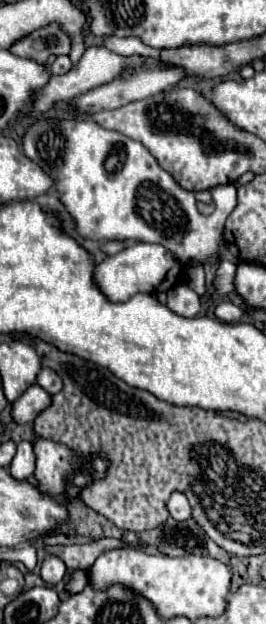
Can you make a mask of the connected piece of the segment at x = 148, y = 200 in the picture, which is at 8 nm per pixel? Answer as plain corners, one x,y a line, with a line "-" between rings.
36,117
34,123
26,129
22,145
24,153
56,181
56,189
62,193
60,199
74,217
82,237
98,241
138,239
148,243
160,243
170,249
182,263
214,263
218,259
218,241
224,235
224,221
236,207
236,187
232,183
210,189
212,197
216,199
216,211
210,217
204,217
196,209
194,193
180,189
180,185
158,165
158,161
142,143
118,131
104,129
96,121

